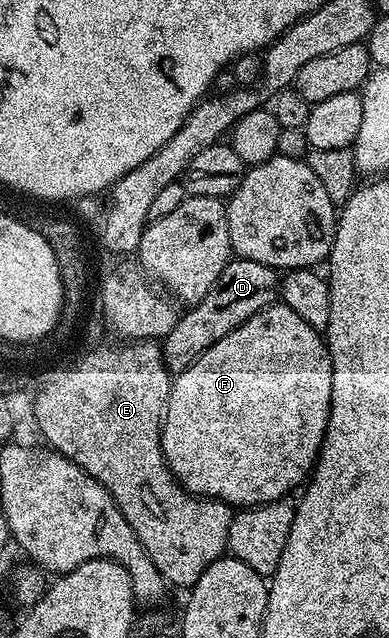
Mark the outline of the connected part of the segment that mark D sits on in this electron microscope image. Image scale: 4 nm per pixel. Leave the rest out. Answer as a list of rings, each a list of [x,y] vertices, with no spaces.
[[[230,258],[223,273],[219,273],[219,281],[215,281],[207,297],[203,297],[203,301],[192,304],[186,310],[189,312],[186,315],[184,312],[178,318],[175,329],[171,329],[171,333],[167,333],[167,337],[161,343],[161,352],[167,369],[171,373],[187,369],[204,351],[211,349],[215,341],[223,341],[223,337],[227,337],[231,329],[239,329],[243,321],[259,313],[264,307],[270,307],[278,302],[278,299],[279,275],[274,268],[259,265],[259,261]]]

